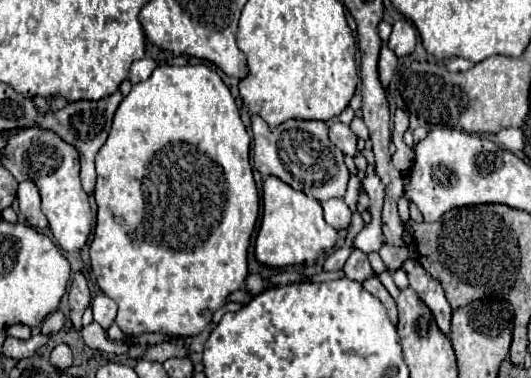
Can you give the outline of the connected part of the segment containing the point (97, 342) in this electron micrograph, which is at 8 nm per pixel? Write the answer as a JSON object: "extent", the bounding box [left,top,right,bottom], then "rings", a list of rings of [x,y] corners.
{"extent":[80,321,128,355],"rings":[[[92,321],[92,323],[86,325],[86,327],[82,327],[80,333],[82,333],[84,343],[86,343],[88,347],[92,347],[92,349],[98,349],[100,352],[116,355],[128,353],[128,345],[110,341],[110,339],[106,337],[106,330],[102,329],[96,321]]]}

